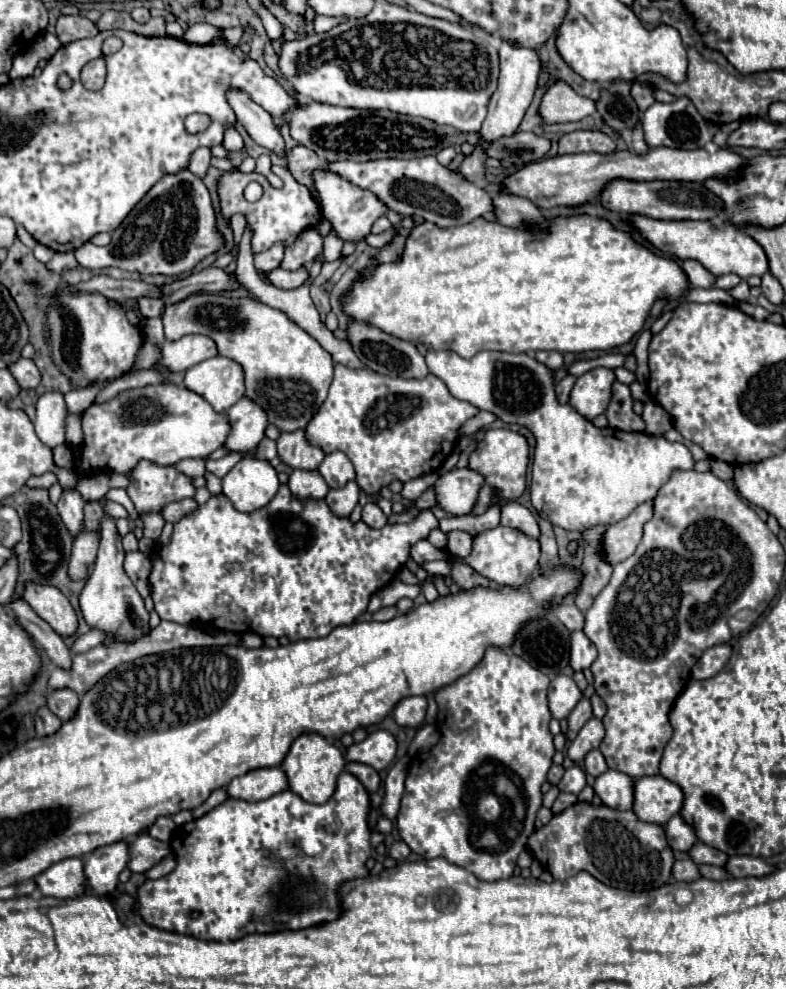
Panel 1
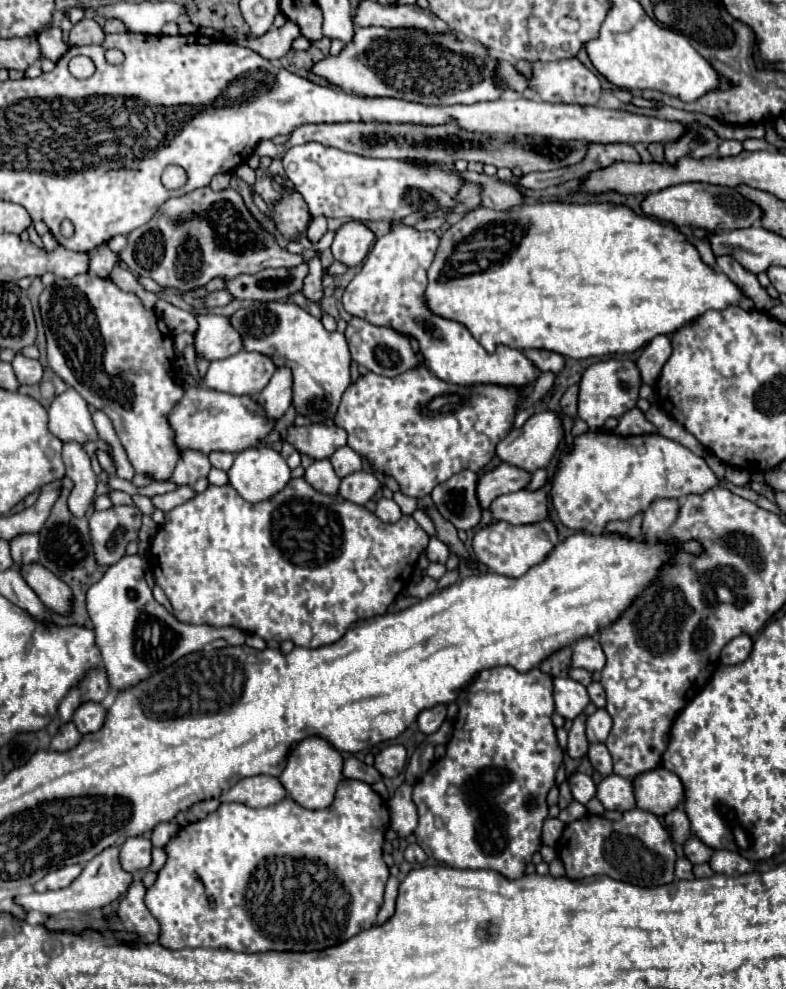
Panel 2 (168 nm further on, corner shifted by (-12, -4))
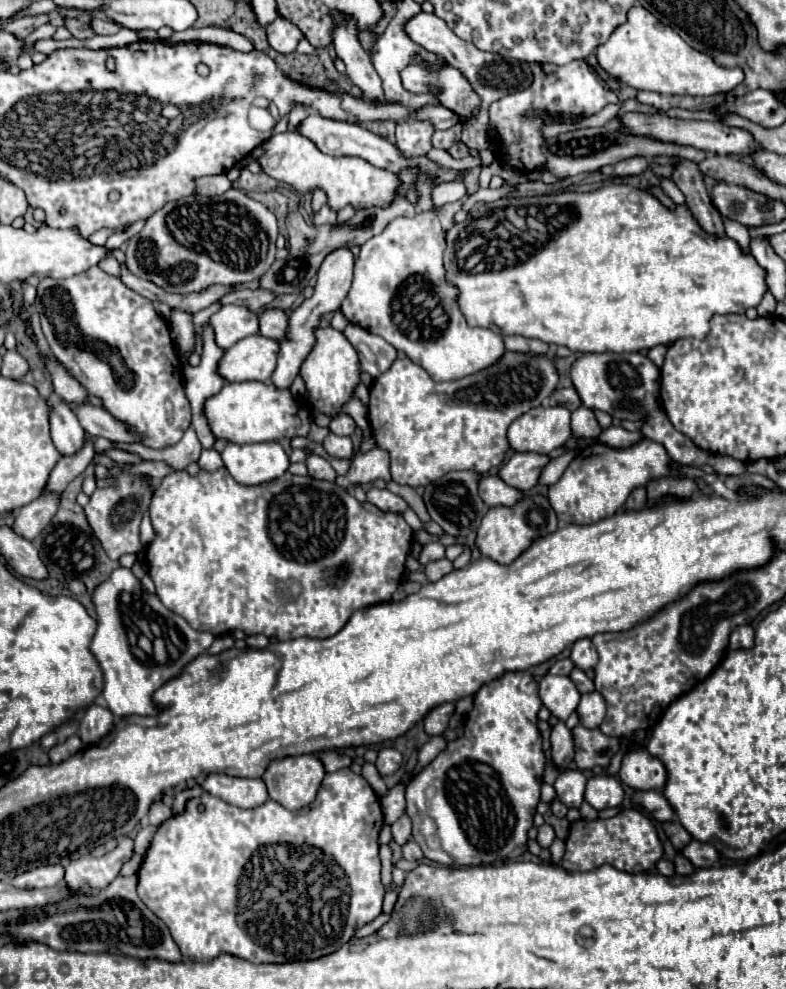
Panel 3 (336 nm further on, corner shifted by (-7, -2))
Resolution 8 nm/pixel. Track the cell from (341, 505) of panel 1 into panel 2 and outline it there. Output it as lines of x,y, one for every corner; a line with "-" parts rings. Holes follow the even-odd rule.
359,470
341,480
339,496
345,500
351,500
355,504
365,504
367,500
373,498
373,494
379,486
381,486
381,482
377,480
377,476
373,472

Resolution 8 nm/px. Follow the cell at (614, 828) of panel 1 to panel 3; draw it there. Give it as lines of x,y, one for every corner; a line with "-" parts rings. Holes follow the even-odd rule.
622,808
614,818
572,822
570,834
566,838
566,854
560,866
570,872
588,872
602,864
610,864
616,870
628,874
648,874
654,872
662,852
662,842
650,818
644,816
638,808

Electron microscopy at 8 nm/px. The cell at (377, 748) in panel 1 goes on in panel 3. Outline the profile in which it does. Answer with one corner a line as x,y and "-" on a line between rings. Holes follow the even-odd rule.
382,748
378,752
378,760
376,760
376,768
382,776
388,776
388,774
394,774
402,764
402,754
394,748

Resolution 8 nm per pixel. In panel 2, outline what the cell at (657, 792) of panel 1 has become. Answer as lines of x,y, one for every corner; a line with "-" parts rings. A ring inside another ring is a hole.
657,766
633,778
637,808
665,816
683,802
683,784
667,768

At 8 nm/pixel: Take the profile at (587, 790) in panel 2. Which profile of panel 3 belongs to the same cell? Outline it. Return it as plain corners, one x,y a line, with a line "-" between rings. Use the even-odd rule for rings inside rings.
566,770
558,776
554,788
560,802
564,802
568,808
580,808
580,804
584,802
586,776
580,770

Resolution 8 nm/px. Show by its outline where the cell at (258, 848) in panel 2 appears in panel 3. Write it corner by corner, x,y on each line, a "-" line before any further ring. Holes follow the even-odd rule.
344,768
344,770
332,772
324,778
316,800
320,800
316,806
304,808
300,812
290,812
274,800
268,800
262,806
256,806
250,810
242,810
242,808
232,806
216,796
206,794
206,796
200,796
198,800
190,800
190,804
186,804
186,810
182,816
172,816
170,820
162,822
160,830
154,834
152,846
148,848
146,858
144,858
140,872
138,872
138,880
140,880
138,882
138,896
168,926
174,942
178,944
178,948
182,952
182,958
212,960
214,956
228,952
228,954
234,954
238,958
244,958
244,960
250,960
256,964
258,962
282,964
282,962
294,962
294,960
312,960
312,958
320,958
320,956
336,952
342,944
346,944
356,934
358,928
372,922
382,912
384,886
380,882
378,832
384,824
384,814
382,814
382,806
374,794
374,790
362,776
354,774
350,768
-
200,804
204,804
204,810
198,810
-
342,876
346,882
342,882

